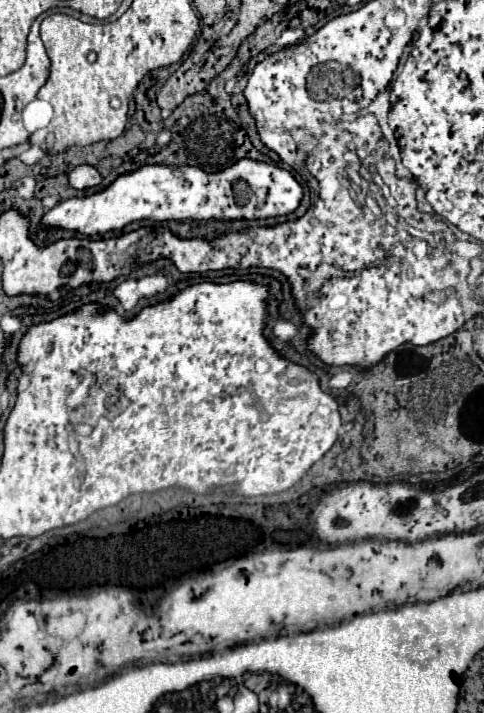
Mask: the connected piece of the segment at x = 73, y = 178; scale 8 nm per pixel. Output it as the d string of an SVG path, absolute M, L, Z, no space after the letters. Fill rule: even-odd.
M80 165L80 167L76 167L74 171L68 173L68 179L70 179L70 185L72 185L74 189L78 189L78 191L96 187L96 185L100 185L100 181L102 181L100 173L98 173L94 167L90 167L90 165Z

